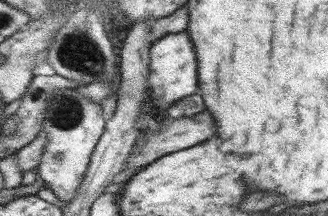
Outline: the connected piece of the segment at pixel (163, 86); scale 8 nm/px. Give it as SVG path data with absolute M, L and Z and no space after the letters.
M190 31L167 35L153 44L151 49L151 105L168 110L176 101L200 91L200 83L198 83L200 81L198 79L198 53L196 53L196 43L194 43Z

